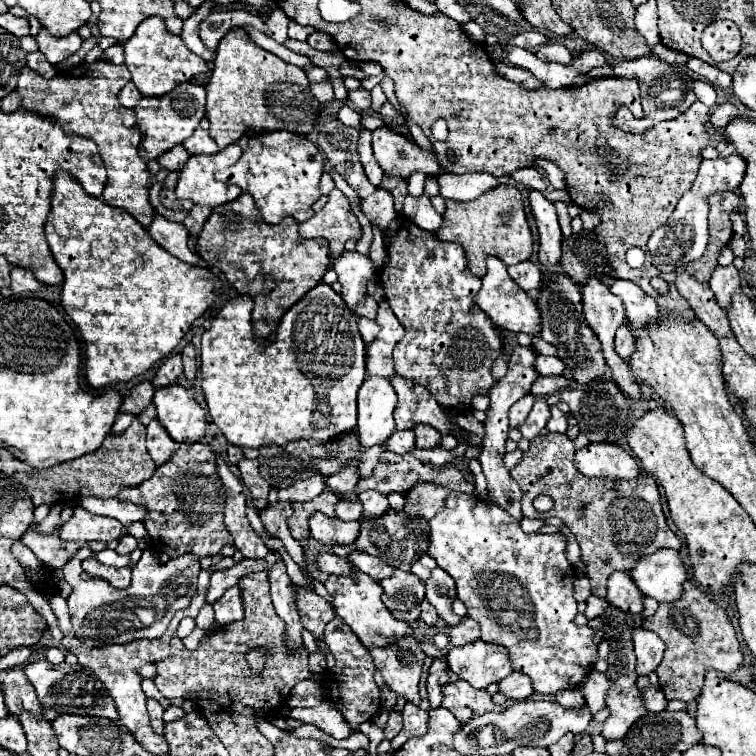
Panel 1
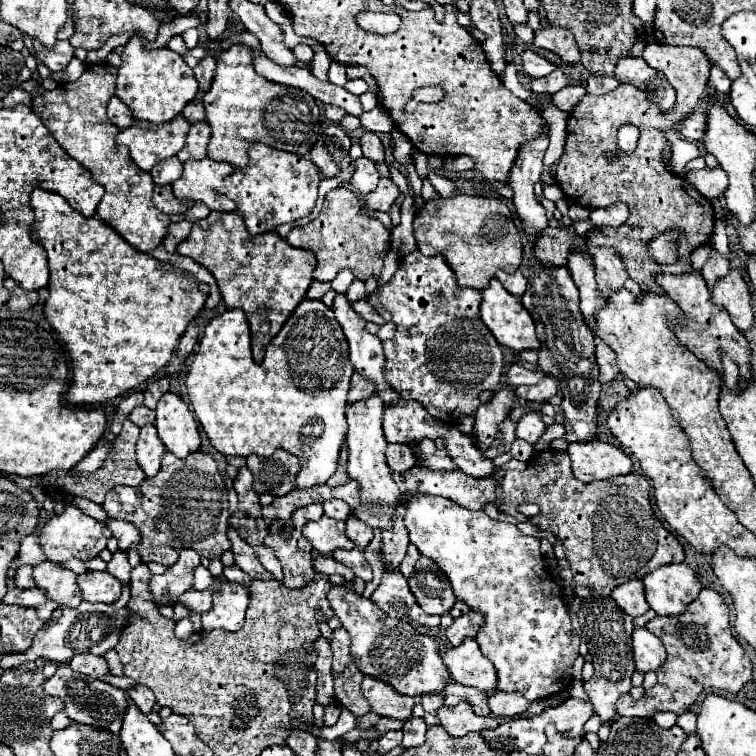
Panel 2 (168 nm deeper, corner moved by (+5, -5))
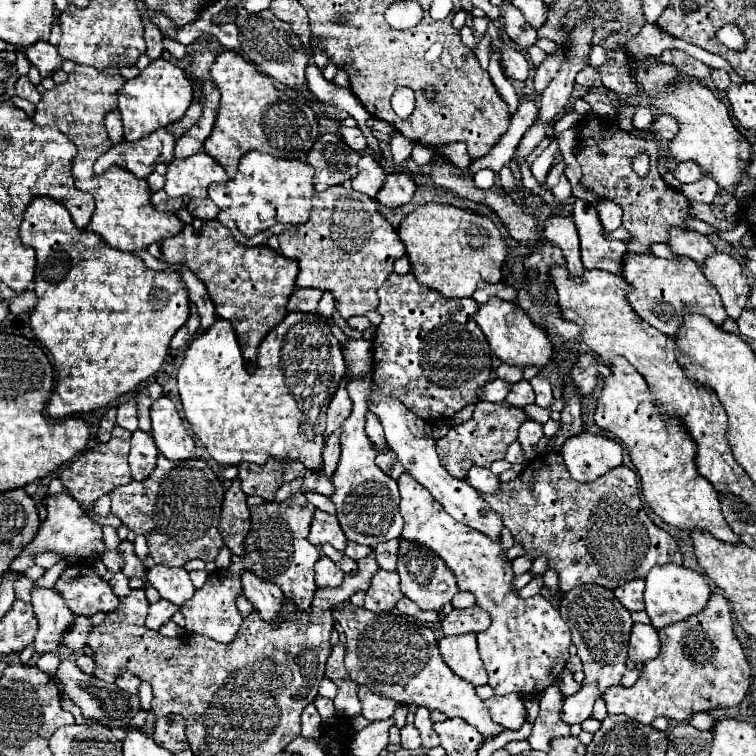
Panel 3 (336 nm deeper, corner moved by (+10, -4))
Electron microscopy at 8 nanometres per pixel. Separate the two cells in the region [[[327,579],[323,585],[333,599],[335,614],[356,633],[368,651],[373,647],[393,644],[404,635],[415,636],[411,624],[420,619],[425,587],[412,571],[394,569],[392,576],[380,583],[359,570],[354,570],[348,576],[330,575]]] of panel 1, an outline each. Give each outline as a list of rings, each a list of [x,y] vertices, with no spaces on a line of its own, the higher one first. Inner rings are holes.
[[[394,569],[390,578],[380,581],[380,586],[383,588],[382,602],[394,618],[408,625],[420,619],[425,587],[412,571]]]
[[[354,570],[348,576],[327,576],[326,587],[327,592],[333,599],[333,607],[337,614],[345,624],[356,633],[360,638],[363,646],[370,651],[373,647],[384,647],[393,644],[397,638],[401,636],[415,636],[411,625],[406,622],[394,618],[384,602],[382,602],[383,588],[377,580],[374,580],[368,574]]]

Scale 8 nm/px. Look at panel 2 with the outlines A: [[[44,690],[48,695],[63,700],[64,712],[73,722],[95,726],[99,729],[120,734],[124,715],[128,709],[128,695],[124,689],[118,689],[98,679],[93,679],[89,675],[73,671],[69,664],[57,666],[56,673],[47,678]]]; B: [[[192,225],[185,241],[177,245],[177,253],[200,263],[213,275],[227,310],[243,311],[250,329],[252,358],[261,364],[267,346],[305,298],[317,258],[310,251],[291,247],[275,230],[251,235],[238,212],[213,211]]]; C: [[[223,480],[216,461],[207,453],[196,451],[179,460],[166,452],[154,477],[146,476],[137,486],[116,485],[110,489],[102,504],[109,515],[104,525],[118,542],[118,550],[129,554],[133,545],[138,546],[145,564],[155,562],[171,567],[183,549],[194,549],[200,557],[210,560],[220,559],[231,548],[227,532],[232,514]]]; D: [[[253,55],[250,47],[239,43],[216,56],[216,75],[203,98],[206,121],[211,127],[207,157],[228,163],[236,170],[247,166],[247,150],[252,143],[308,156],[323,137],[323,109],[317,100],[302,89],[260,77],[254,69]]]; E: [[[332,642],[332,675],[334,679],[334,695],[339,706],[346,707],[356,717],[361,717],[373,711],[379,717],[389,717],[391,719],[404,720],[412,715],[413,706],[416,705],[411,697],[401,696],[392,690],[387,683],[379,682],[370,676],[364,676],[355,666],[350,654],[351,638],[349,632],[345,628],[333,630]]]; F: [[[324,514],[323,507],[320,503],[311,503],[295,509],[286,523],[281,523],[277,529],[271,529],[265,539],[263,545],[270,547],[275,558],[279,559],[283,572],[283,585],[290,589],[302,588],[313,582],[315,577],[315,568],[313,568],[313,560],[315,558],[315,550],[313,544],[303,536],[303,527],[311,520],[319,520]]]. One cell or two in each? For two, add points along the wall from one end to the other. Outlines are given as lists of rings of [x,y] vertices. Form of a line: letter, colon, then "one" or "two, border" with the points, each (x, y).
A: one
B: one
C: two, border (109, 517), (131, 522), (140, 534), (139, 545)
D: one
E: two, border (364, 676), (360, 688), (363, 697), (372, 710)
F: one

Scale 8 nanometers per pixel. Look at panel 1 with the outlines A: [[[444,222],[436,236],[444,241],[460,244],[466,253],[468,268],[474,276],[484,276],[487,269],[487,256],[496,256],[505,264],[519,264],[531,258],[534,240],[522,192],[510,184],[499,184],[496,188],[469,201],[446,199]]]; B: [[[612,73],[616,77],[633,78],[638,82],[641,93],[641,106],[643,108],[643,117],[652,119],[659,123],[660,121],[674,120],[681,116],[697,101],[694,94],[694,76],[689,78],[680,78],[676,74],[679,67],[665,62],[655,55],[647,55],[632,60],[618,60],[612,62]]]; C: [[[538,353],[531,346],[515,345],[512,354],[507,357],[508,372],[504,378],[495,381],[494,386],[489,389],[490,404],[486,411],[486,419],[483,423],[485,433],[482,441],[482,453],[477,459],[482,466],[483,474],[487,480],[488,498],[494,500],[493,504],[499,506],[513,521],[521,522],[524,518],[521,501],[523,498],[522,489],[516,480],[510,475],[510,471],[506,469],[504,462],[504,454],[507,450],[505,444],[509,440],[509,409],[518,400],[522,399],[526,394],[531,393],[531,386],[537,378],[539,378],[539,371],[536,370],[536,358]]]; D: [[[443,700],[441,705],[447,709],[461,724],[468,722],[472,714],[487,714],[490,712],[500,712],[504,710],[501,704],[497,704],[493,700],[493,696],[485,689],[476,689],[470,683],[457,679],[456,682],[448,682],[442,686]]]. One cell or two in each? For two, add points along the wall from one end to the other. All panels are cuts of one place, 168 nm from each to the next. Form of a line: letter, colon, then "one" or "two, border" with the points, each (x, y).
A: one
B: one
C: one
D: one

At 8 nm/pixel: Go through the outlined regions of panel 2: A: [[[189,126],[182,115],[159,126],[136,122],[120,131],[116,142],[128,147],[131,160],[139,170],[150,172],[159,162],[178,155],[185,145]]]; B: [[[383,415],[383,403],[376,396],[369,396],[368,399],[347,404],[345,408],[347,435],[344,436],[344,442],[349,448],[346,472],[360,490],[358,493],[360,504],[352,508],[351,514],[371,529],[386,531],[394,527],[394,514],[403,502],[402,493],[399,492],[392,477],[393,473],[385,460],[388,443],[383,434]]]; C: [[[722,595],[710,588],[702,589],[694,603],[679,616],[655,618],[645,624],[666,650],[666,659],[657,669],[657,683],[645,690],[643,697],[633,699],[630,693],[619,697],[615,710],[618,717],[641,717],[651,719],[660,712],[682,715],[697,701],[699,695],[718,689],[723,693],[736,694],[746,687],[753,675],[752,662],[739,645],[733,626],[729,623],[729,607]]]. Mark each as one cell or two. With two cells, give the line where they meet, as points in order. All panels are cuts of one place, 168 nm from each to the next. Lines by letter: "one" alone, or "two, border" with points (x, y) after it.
A: one
B: one
C: one

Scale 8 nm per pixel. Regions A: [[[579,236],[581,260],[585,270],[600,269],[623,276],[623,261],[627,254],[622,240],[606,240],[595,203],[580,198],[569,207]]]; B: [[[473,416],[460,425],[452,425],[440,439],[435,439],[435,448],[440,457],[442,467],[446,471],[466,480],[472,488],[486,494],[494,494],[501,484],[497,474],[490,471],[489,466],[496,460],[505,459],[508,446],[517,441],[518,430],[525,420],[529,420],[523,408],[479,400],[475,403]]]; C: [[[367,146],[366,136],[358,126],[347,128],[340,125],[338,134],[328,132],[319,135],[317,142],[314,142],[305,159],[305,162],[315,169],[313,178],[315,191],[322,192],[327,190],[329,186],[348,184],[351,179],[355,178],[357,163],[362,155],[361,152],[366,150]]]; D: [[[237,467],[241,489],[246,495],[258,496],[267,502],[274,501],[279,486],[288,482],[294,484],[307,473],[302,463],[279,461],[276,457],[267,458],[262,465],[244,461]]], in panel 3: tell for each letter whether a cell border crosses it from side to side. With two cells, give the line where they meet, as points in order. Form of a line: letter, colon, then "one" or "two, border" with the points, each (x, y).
A: one
B: two, border (488, 468), (482, 464), (473, 464), (467, 470), (465, 479)
C: two, border (339, 133), (342, 140), (350, 148), (360, 153)
D: one

